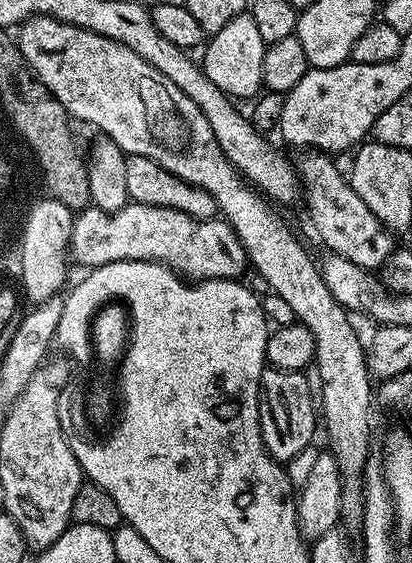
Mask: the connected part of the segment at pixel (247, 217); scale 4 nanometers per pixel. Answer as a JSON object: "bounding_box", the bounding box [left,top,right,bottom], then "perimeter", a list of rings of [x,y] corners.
{"bounding_box":[18,17,374,526],"perimeter":[[[29,17],[19,26],[18,32],[20,32],[20,35],[18,34],[20,53],[26,65],[35,74],[37,80],[49,89],[54,99],[65,108],[69,118],[76,120],[77,117],[78,120],[93,125],[96,128],[94,130],[112,140],[125,155],[129,157],[142,155],[158,163],[158,167],[170,171],[170,175],[196,185],[199,189],[205,189],[212,196],[216,201],[219,216],[227,221],[229,227],[238,235],[244,253],[248,257],[249,266],[260,272],[261,279],[268,284],[267,288],[271,292],[282,295],[282,299],[286,299],[290,311],[294,311],[296,321],[305,325],[310,331],[316,348],[314,372],[320,380],[318,409],[322,414],[323,428],[324,425],[328,428],[327,448],[338,463],[338,471],[342,479],[340,516],[345,526],[359,526],[364,519],[364,468],[370,460],[368,439],[372,431],[368,427],[368,420],[372,417],[372,401],[374,405],[374,385],[372,389],[374,378],[368,371],[365,342],[362,337],[360,341],[359,335],[356,334],[349,310],[341,307],[330,295],[320,275],[317,262],[314,259],[312,261],[303,245],[280,226],[279,219],[267,209],[269,206],[251,188],[242,184],[236,170],[218,147],[214,139],[214,131],[210,123],[206,123],[206,115],[202,115],[194,99],[178,91],[178,87],[174,87],[174,83],[167,81],[153,65],[146,63],[146,59],[142,59],[137,53],[130,51],[130,47],[114,39],[106,39],[82,27],[67,25],[53,17]]]}

